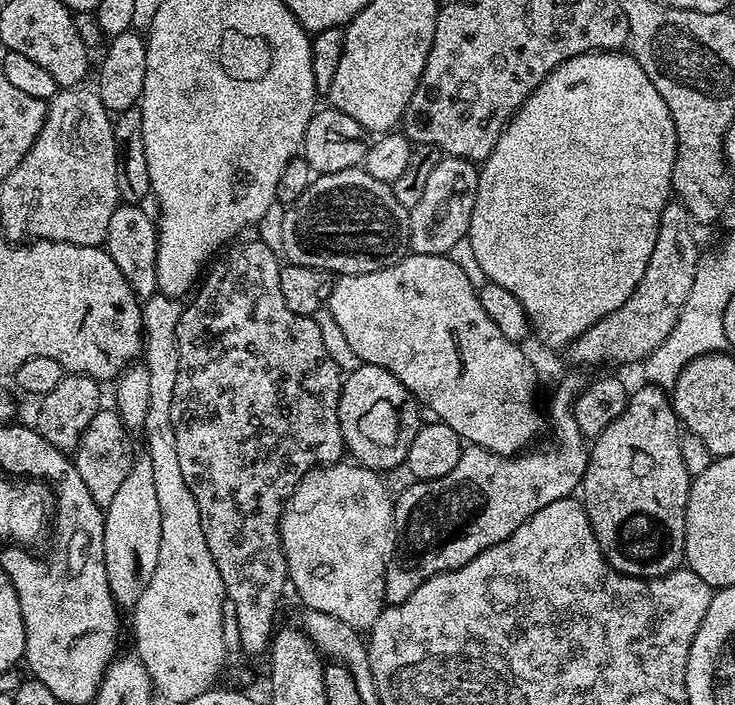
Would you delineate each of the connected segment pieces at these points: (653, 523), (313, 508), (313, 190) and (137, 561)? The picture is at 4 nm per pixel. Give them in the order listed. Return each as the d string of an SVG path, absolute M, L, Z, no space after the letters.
M645 383L631 393L623 410L594 438L582 485L582 503L594 530L596 545L614 570L625 576L664 576L684 560L684 526L690 477L682 463L682 425L665 389Z
M337 462L335 464L326 464L312 469L310 478L305 478L296 486L296 491L291 497L290 503L280 513L280 548L284 551L286 566L288 567L288 580L290 588L300 595L300 600L304 603L305 609L313 608L322 614L330 614L334 618L342 618L353 628L355 624L365 624L368 629L372 629L374 622L378 622L380 613L386 607L386 573L388 570L388 561L393 555L392 549L392 524L394 525L394 500L390 493L387 483L380 481L381 473L371 468L365 468L355 462Z
M357 166L338 170L334 174L317 175L311 186L293 204L287 205L284 221L280 224L280 244L282 256L289 265L320 268L337 277L370 274L386 266L394 266L409 255L410 226L409 209L394 198L392 185L370 178L363 167Z
M147 458L132 461L130 474L118 486L118 494L104 508L104 569L110 582L112 597L121 609L136 607L154 566L158 566L158 546L162 542L162 514L158 510L158 494L154 494L154 466Z

